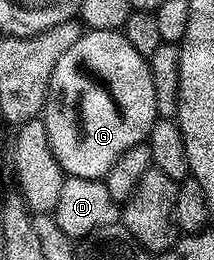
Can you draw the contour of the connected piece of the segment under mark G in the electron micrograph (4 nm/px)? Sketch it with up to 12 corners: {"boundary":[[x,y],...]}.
{"boundary":[[120,30],[57,59],[41,119],[66,176],[106,178],[157,119]]}

